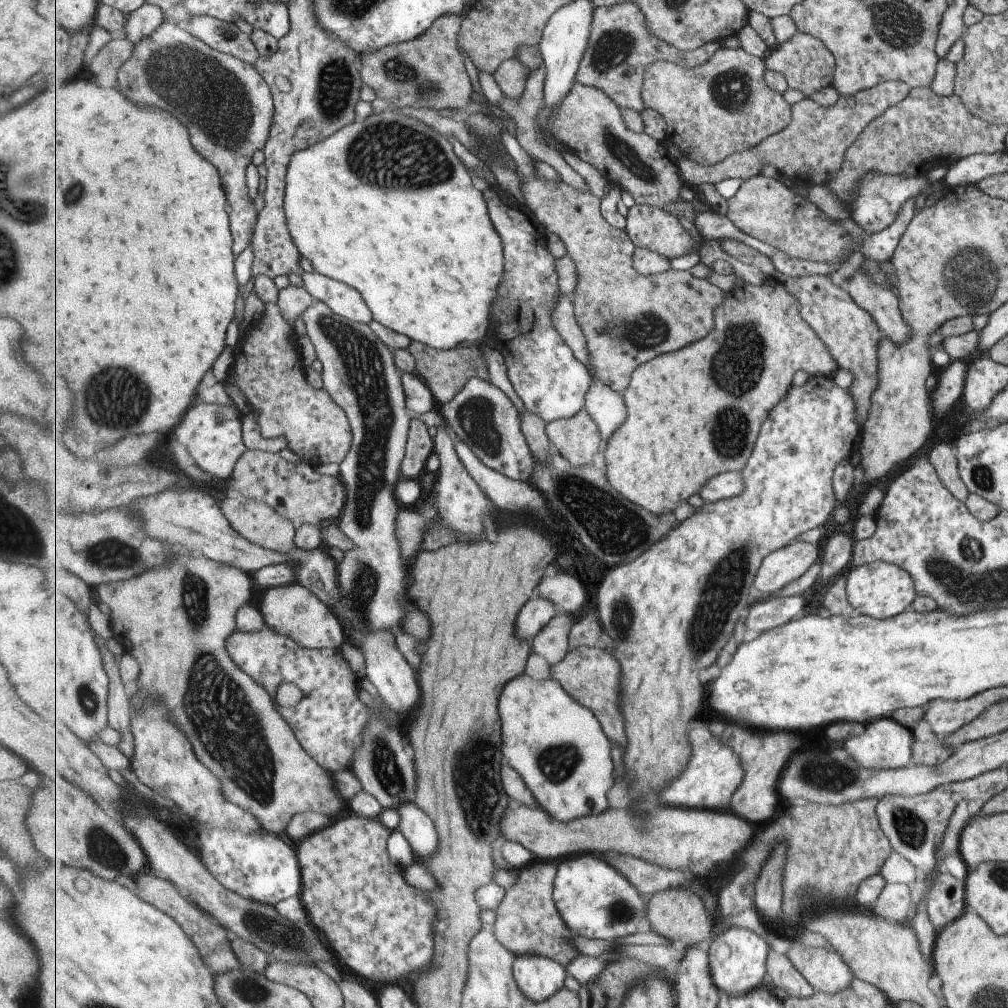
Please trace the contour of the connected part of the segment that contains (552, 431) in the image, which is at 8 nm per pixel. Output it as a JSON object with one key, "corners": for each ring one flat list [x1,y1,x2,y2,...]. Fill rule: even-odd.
{"corners":[[586,408,573,418,547,423,546,431,555,450,573,466,593,465,595,454,601,450,600,426]]}

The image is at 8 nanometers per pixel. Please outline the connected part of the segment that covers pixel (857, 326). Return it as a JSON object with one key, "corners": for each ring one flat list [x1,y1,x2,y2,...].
{"corners":[[776,271,775,279,783,283,800,300,801,314,825,343,838,368,851,372,852,382,847,390,855,398,856,422,862,431,868,410,871,409,872,394,875,393,878,383,876,348,882,334,875,320,843,287,833,285,825,275,786,278]]}

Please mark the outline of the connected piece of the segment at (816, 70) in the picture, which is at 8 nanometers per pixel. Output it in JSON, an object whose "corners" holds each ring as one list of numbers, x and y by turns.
{"corners":[[799,31,787,42,777,44,768,51,765,57,765,70,774,70,783,74,790,88,799,90,805,98,812,98,813,93,821,92,831,84,834,57,831,53,832,51,820,39,816,39,812,34]]}

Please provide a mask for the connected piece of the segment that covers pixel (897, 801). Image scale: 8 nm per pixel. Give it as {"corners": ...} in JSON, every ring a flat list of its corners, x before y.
{"corners":[[937,786,919,796,884,796,877,801,876,816,881,832,889,841,892,851,913,866,918,878,924,880,935,876,935,854,941,846,956,803,957,800,946,786]]}

